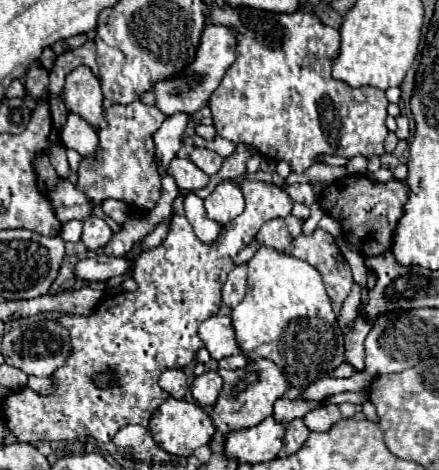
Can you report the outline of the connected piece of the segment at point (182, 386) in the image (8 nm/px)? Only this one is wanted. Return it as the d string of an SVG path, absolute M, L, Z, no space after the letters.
M165 371L159 379L159 387L173 399L183 399L187 391L187 377L183 371Z

